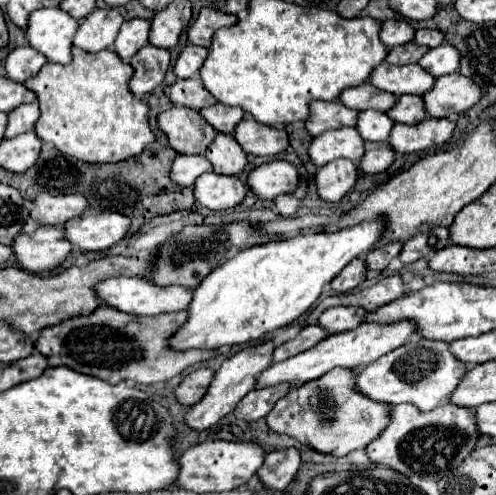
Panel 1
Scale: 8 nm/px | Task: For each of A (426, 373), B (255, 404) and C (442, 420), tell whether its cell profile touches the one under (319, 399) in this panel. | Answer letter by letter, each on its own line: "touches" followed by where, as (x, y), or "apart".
A: touches (367, 395)
B: touches (278, 402)
C: touches (383, 430)

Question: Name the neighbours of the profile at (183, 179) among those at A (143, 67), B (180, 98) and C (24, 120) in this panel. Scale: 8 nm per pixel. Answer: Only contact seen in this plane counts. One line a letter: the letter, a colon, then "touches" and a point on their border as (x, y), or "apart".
A: apart
B: apart
C: apart

